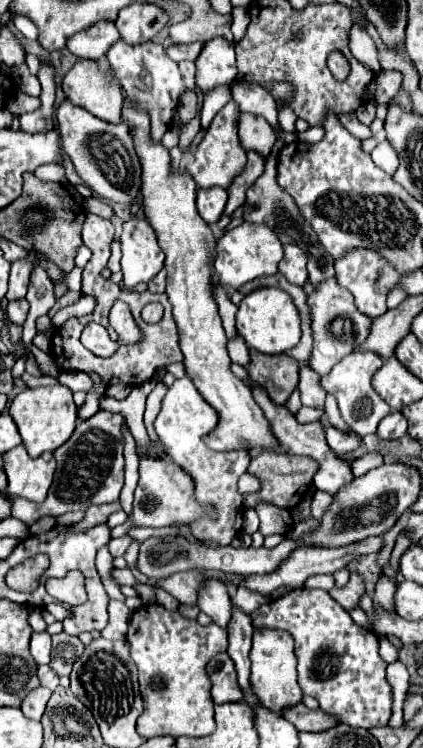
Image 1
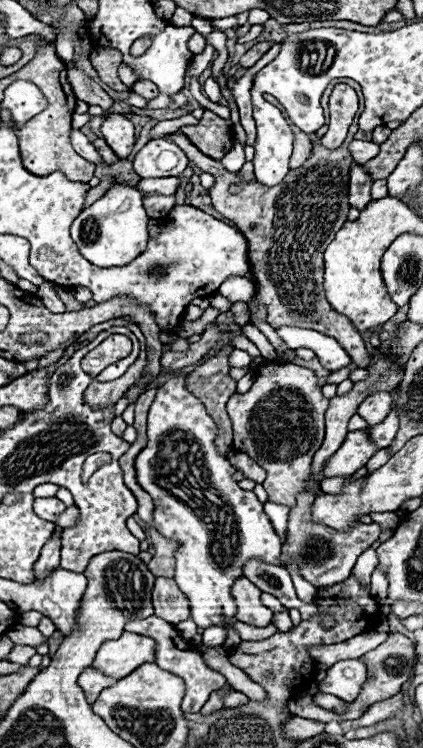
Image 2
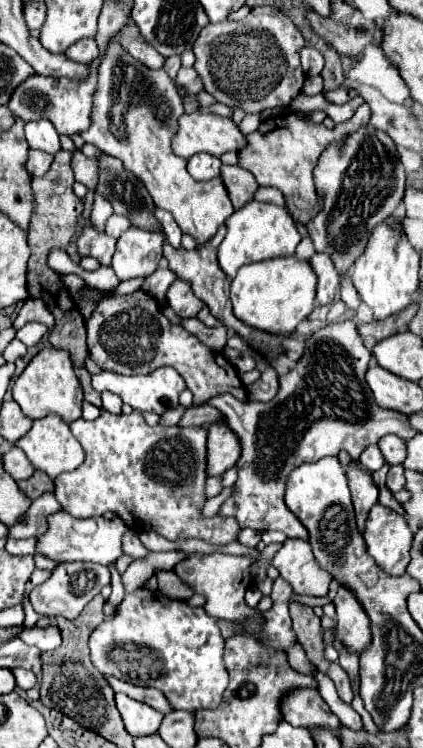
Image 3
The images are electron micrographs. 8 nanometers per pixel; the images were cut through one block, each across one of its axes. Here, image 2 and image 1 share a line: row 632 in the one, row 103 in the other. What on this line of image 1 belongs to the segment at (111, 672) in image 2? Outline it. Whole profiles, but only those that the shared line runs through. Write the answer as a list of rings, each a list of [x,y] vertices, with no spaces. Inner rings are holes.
[[[124,98],[122,118],[130,126],[130,136],[142,164],[142,210],[146,220],[156,230],[158,244],[166,254],[166,294],[172,304],[172,316],[178,328],[178,342],[184,354],[186,374],[192,378],[202,398],[218,412],[218,428],[206,434],[204,440],[218,452],[252,448],[276,450],[280,444],[270,432],[270,424],[264,412],[254,402],[252,388],[230,370],[230,356],[226,350],[228,338],[224,334],[218,304],[214,300],[214,286],[218,284],[212,266],[216,256],[216,238],[212,228],[196,212],[196,184],[186,168],[172,170],[170,152],[162,142],[154,142],[150,136],[148,112],[138,110],[128,98]]]

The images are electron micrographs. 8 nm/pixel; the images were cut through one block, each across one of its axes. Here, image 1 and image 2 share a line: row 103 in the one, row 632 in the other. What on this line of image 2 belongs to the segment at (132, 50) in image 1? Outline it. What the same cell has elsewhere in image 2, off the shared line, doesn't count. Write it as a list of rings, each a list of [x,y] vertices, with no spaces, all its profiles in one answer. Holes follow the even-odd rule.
[[[150,616],[150,618],[144,618],[144,620],[132,620],[126,624],[126,630],[128,632],[134,632],[134,634],[142,634],[142,636],[148,636],[148,638],[154,638],[156,640],[156,664],[162,666],[164,670],[168,672],[174,672],[176,676],[184,678],[186,682],[186,696],[182,700],[182,710],[184,712],[200,712],[200,708],[206,704],[208,696],[214,692],[214,690],[220,690],[224,684],[226,684],[226,678],[208,668],[202,654],[196,650],[196,646],[192,646],[190,642],[186,642],[178,630],[174,628],[174,624],[158,618],[158,616]]]

